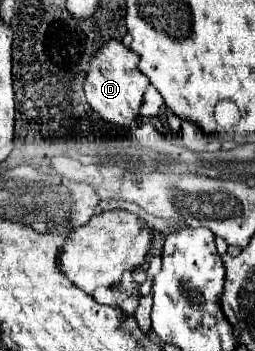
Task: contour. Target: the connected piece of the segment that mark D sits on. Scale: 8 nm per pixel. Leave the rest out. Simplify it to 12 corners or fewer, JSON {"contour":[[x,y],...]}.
{"contour":[[108,40],[84,94],[104,122],[130,128],[148,78],[138,56]]}

